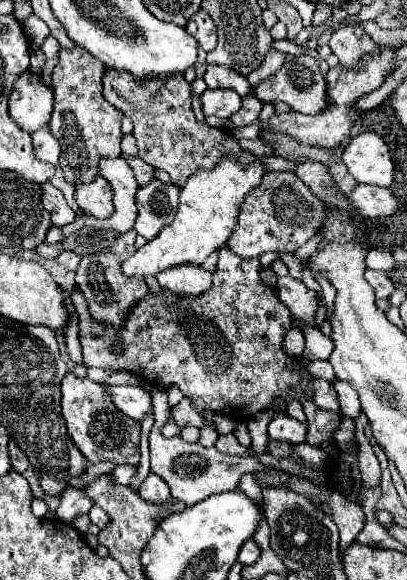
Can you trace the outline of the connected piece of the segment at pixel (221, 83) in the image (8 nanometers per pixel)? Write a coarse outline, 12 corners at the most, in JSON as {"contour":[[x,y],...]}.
{"contour":[[206,66],[208,88],[230,88],[250,92],[244,76],[228,66]]}

